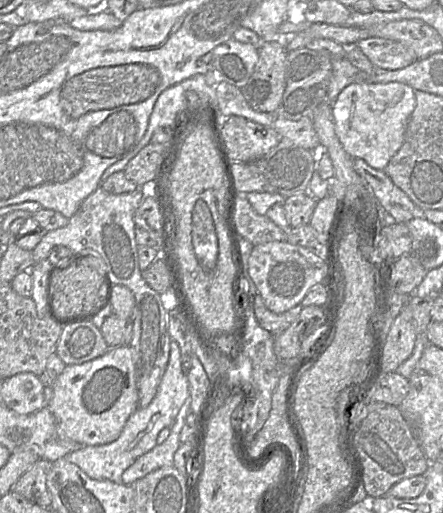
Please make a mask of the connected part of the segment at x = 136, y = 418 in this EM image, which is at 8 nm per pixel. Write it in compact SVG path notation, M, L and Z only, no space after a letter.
M171 339L171 342L170 342L170 356L169 356L169 360L168 360L168 364L167 364L167 367L166 367L166 370L164 372L164 375L161 379L161 382L158 386L158 389L157 389L157 392L156 392L156 395L154 396L153 400L151 401L151 403L145 407L145 408L138 408L127 420L120 436L115 440L115 441L112 441L110 443L107 443L107 444L102 444L102 445L95 445L95 446L83 446L81 449L79 450L76 450L76 451L73 451L73 452L70 452L68 453L67 455L65 455L63 458L75 465L77 465L81 470L83 470L90 478L92 479L95 479L95 480L110 480L112 482L115 482L117 484L123 484L121 483L122 482L122 474L123 472L128 468L130 467L135 461L137 458L139 458L141 455L149 452L150 450L152 450L156 445L157 445L157 436L159 434L159 432L165 428L165 427L170 427L170 432L171 432L171 426L180 410L180 408L182 407L183 403L185 402L185 400L190 396L190 393L189 393L189 383L188 383L188 378L187 376L184 374L183 370L182 370L182 361L181 361L181 350L180 350L180 347L178 345L178 343Z

